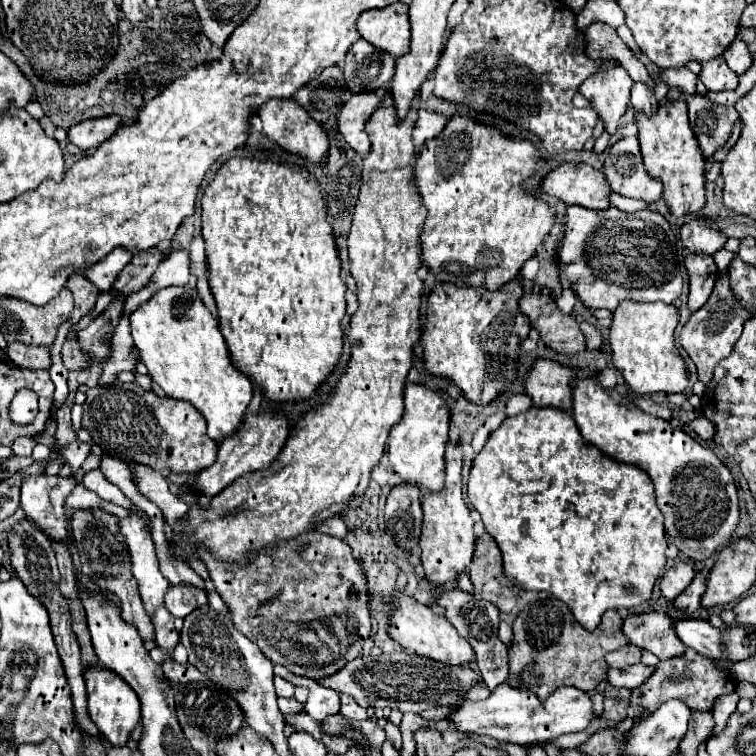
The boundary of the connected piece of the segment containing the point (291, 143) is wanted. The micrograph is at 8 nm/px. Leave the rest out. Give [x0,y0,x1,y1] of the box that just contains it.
[258,99,330,167]

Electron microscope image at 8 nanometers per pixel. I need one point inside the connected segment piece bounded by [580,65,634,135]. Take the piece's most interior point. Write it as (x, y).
(609, 94)

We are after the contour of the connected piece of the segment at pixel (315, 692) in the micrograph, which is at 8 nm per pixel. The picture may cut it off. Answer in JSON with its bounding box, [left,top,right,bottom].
[273,664,340,719]

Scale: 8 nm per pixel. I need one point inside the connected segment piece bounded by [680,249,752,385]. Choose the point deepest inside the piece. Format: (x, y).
(709, 335)

